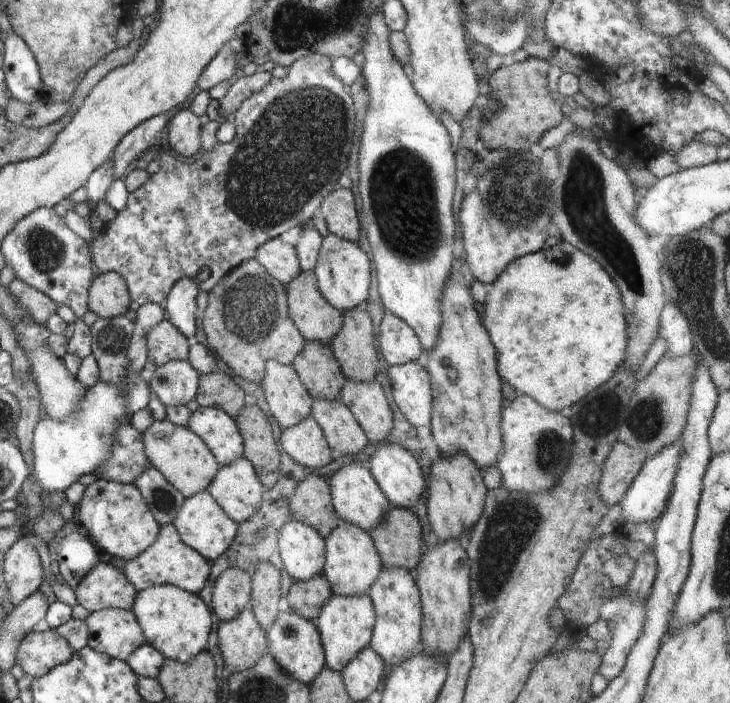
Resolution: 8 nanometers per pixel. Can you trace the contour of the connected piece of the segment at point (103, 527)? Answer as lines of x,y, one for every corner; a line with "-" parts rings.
92,479
79,502
78,518
86,527
85,533
98,550
108,552
121,561
128,562
140,556
156,542
160,532
159,522
135,485
118,484
108,480

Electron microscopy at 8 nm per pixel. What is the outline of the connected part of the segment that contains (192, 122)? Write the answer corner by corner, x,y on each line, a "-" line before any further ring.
177,109
168,124
168,142
174,152
190,158
200,150
200,119
190,109

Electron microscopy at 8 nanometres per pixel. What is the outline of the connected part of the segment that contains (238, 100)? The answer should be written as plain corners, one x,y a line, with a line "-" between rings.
270,71
256,72
251,76
239,74
239,79
230,85
227,94
220,99
219,114
226,117
234,114
240,105
254,92
260,92
272,80

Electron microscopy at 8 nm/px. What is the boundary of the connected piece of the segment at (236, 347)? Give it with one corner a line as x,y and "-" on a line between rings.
255,258
245,260
223,276
223,279
208,292
207,307
200,315
203,318
203,328
208,340
206,344
237,376
249,382
261,384
268,360
291,365
304,348
305,338
294,326
288,312
286,286
276,280

